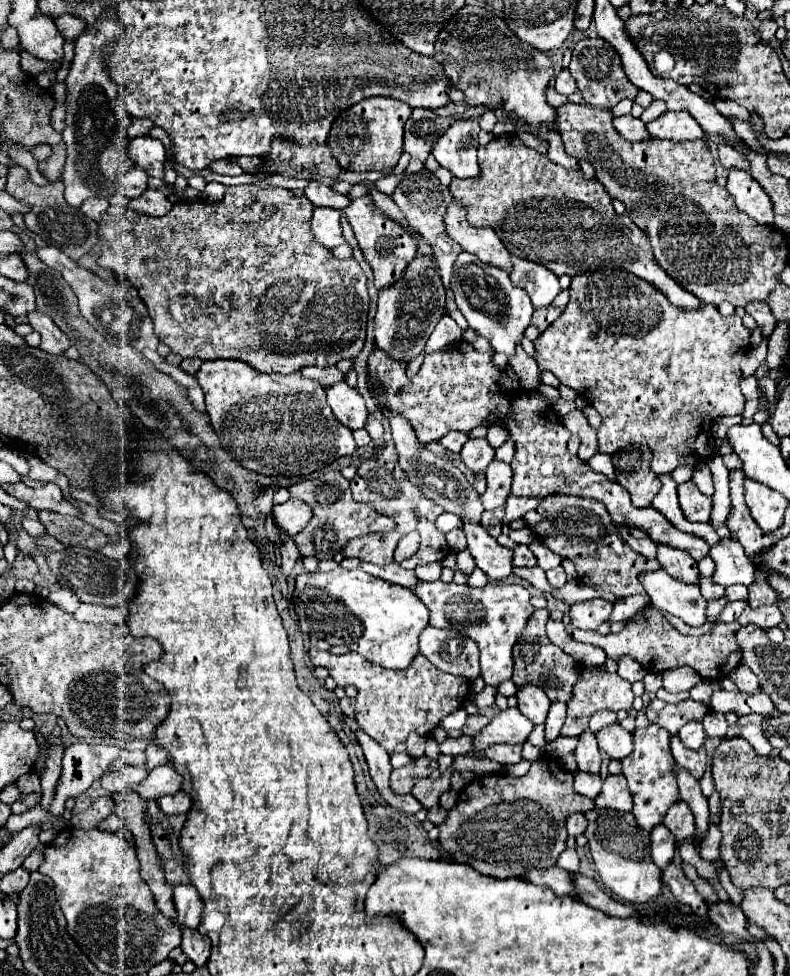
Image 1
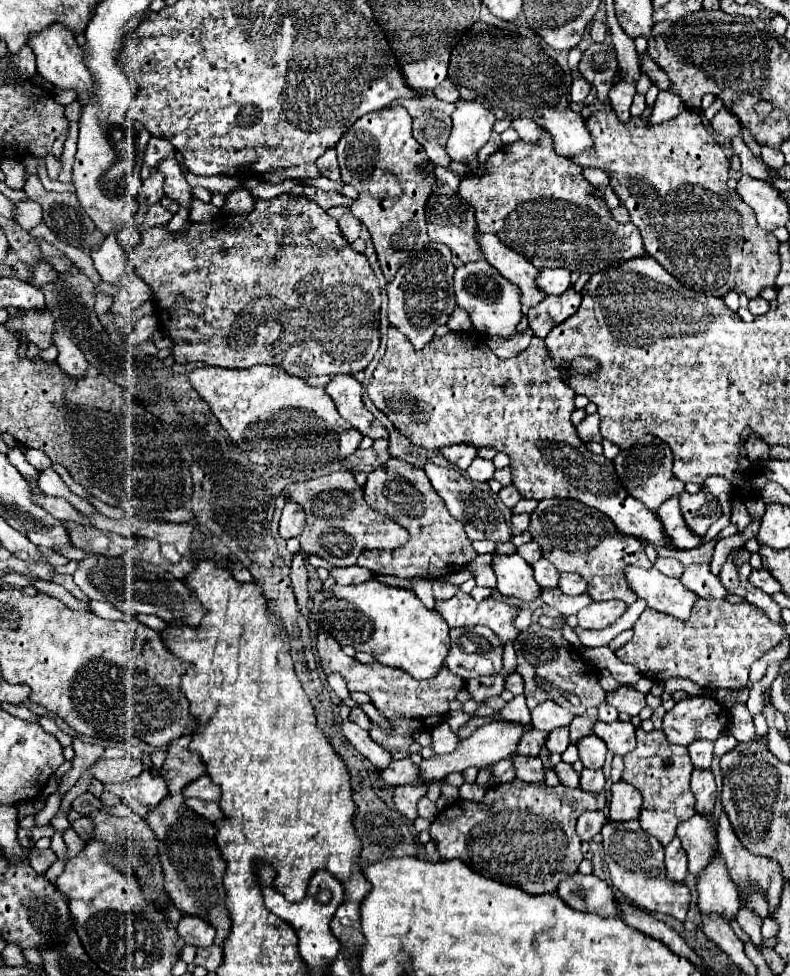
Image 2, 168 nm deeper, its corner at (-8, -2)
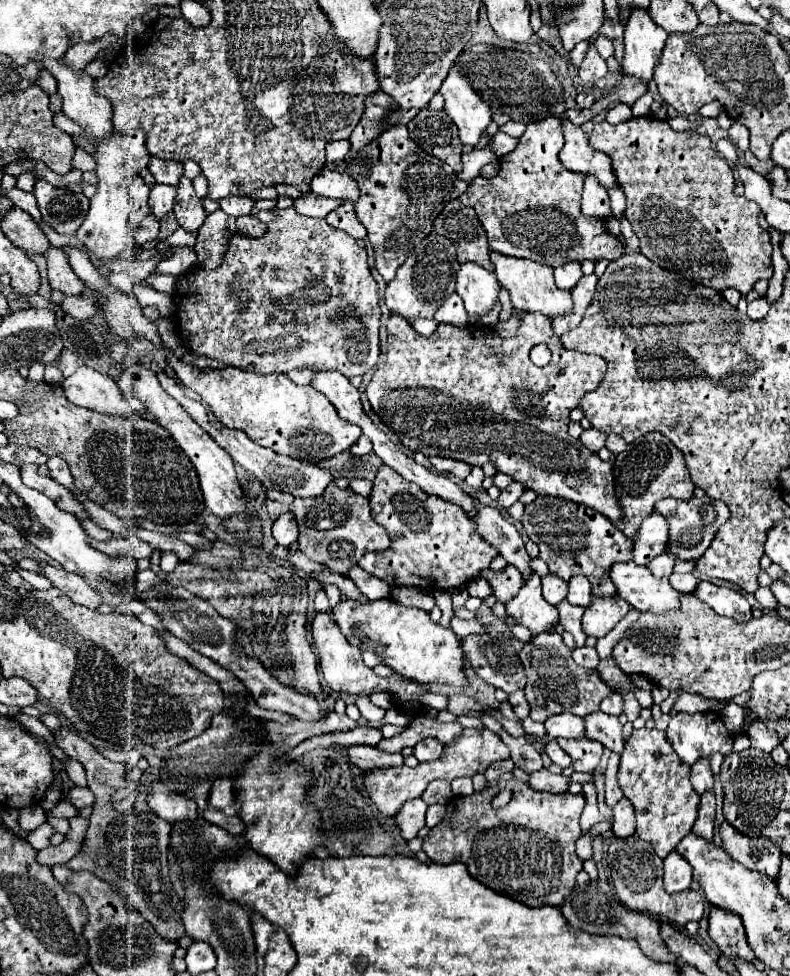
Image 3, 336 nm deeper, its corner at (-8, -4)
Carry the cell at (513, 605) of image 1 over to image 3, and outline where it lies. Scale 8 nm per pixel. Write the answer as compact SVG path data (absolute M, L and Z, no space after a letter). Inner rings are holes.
M515 691L513 695L509 695L509 703L513 705L513 709L515 709L515 713L517 713L517 717L519 717L519 719L529 717L531 707L529 707L529 703L527 703L527 699L525 699L525 693L523 693L523 691Z

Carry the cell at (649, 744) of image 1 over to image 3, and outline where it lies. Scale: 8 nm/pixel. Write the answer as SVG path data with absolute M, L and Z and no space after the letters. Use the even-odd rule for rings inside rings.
M643 727L639 731L633 731L621 755L619 785L625 797L635 807L637 837L651 843L661 859L665 859L671 851L675 851L677 843L687 833L691 833L693 823L697 819L699 795L691 787L689 771L691 767L681 763L671 743L667 743L665 731L659 729Z

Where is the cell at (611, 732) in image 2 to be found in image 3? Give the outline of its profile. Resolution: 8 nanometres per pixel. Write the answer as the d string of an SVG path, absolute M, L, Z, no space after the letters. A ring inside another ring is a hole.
M595 711L585 717L585 729L587 739L599 741L609 751L621 753L623 751L623 735L621 735L621 723L617 717L605 715L603 711Z

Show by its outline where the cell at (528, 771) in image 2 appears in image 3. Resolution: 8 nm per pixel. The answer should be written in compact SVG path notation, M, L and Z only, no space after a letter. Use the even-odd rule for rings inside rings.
M541 769L533 775L529 775L529 785L535 791L547 791L547 793L567 793L569 791L569 777L565 775L553 775L547 769Z

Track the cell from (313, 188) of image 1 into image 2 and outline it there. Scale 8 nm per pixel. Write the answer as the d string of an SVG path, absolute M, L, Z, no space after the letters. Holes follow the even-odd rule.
M305 187L305 197L313 203L317 203L319 207L323 207L325 211L331 209L331 207L337 207L337 205L343 205L343 207L349 207L353 203L353 199L349 197L343 197L339 191L321 191L317 187Z

